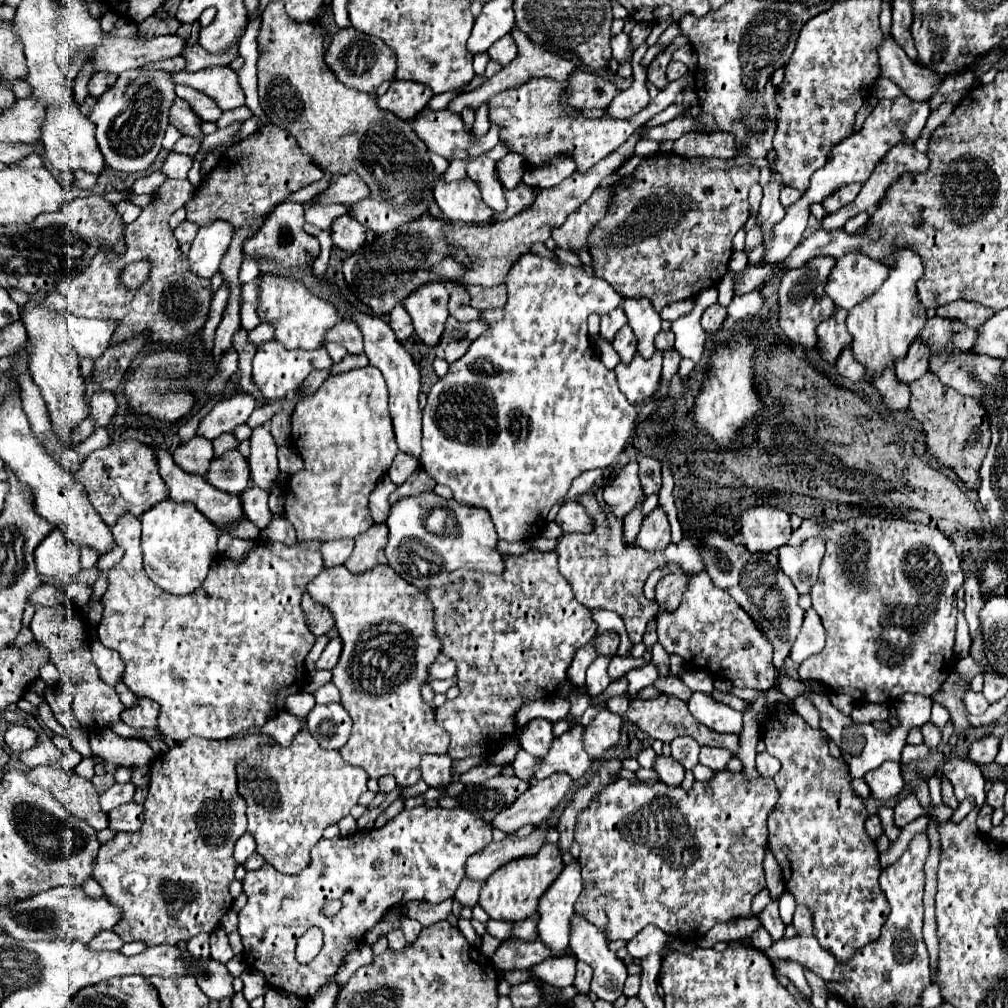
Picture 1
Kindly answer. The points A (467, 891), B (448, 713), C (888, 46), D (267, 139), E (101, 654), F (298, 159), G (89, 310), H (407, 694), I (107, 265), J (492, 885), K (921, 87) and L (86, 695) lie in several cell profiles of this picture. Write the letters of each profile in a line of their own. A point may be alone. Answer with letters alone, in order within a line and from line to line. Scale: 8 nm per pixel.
A
B
C K
D F
E
G I
H
J
L

